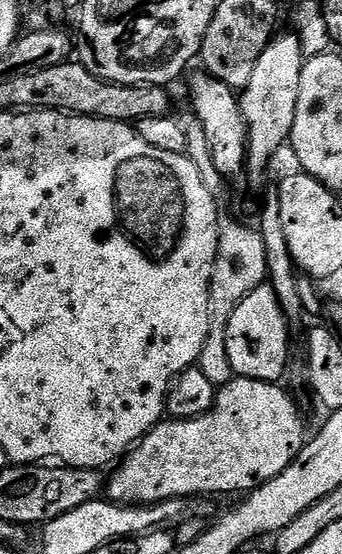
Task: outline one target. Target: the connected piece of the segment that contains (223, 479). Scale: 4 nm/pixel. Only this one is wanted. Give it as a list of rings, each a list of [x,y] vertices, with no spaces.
[[[234,378],[218,391],[211,411],[196,416],[194,420],[169,418],[156,424],[112,469],[113,477],[107,480],[108,499],[115,504],[136,506],[205,496],[208,492],[245,494],[258,484],[275,479],[293,461],[294,455],[300,452],[301,445],[307,440],[301,412],[296,402],[281,387],[280,383],[268,384],[262,380]]]

